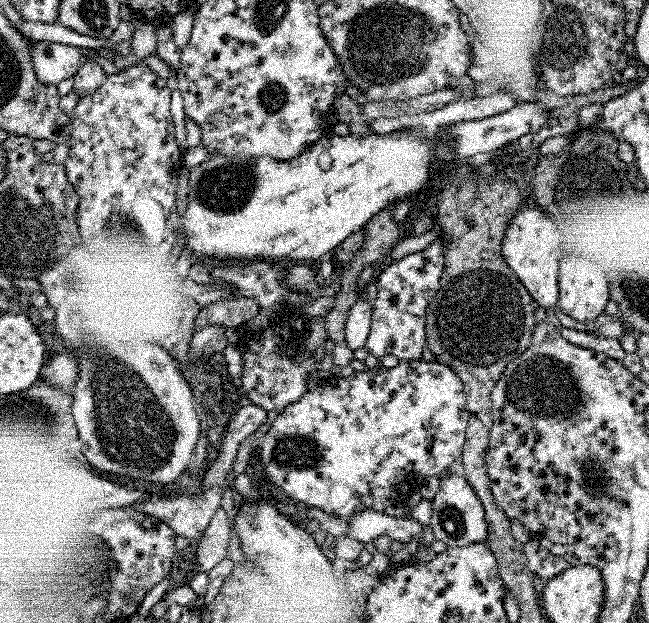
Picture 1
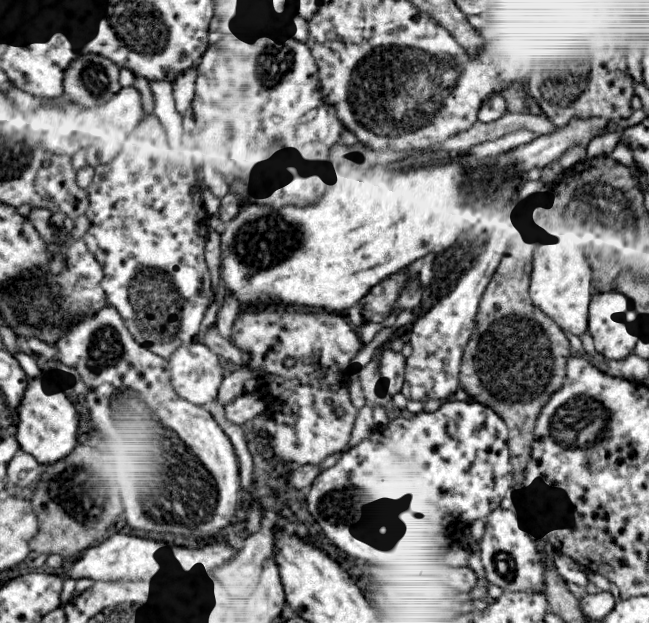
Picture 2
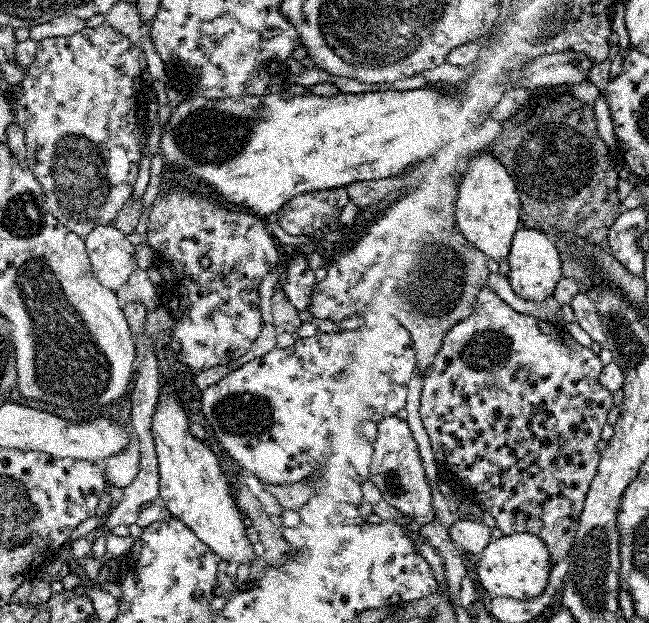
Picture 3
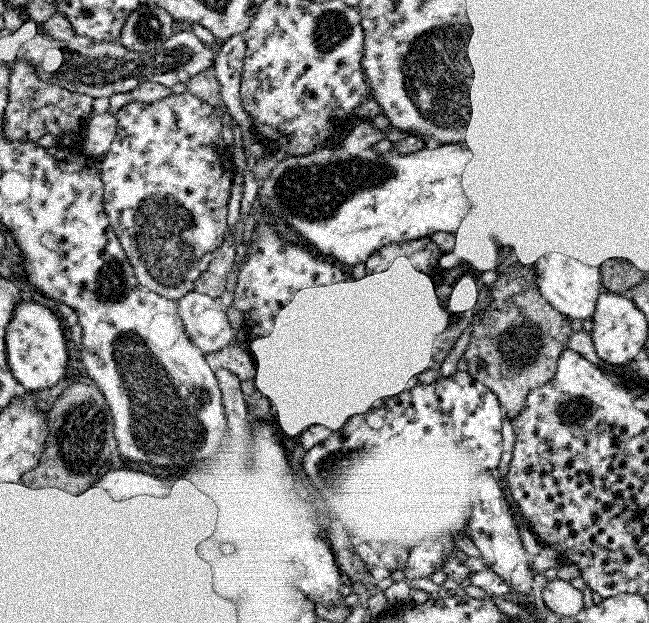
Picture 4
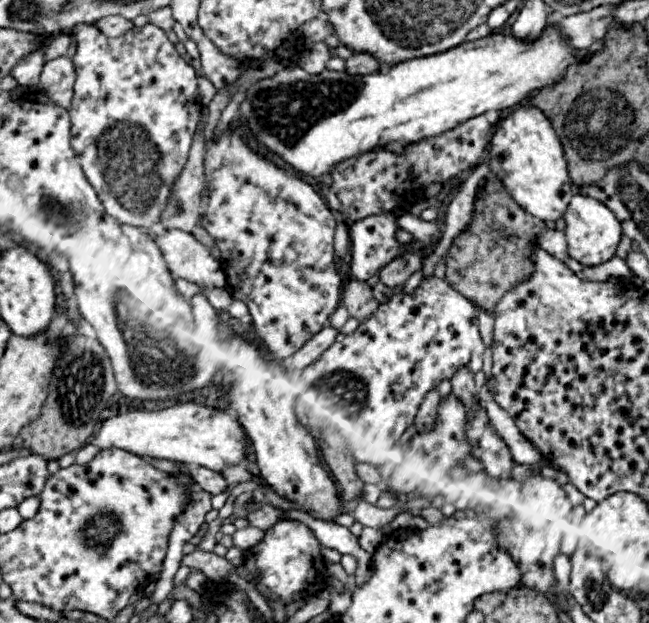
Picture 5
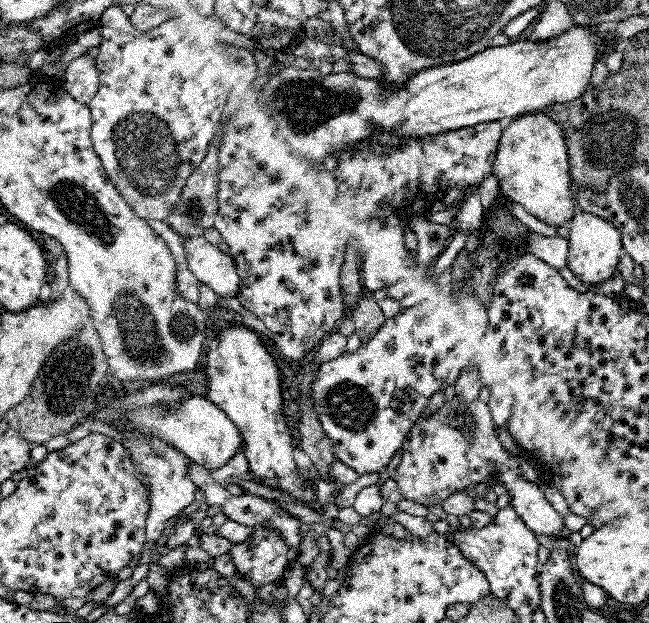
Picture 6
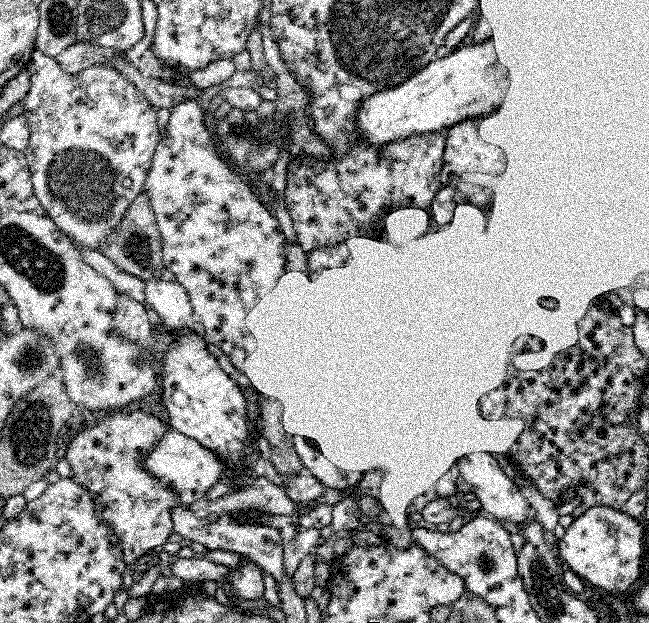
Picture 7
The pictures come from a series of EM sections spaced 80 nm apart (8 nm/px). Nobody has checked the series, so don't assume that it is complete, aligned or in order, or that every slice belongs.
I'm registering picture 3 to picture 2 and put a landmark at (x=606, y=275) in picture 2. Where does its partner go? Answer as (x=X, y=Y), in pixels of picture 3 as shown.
(x=535, y=213)

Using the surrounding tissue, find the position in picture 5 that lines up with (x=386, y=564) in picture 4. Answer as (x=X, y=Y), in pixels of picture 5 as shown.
(x=391, y=488)

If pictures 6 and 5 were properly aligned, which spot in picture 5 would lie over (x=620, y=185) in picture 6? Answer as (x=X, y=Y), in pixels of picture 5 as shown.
(x=614, y=169)

